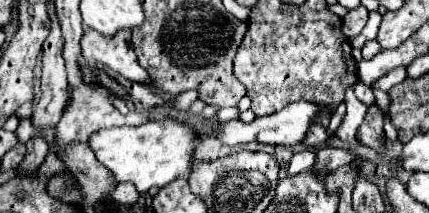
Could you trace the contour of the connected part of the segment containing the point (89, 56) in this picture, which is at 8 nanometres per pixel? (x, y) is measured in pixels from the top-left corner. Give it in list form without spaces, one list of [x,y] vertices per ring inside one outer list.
[[[85,29],[81,37],[81,55],[85,63],[103,63],[131,81],[149,85],[149,75],[137,65],[129,37],[131,29],[119,29],[115,35],[101,35],[95,29]]]

